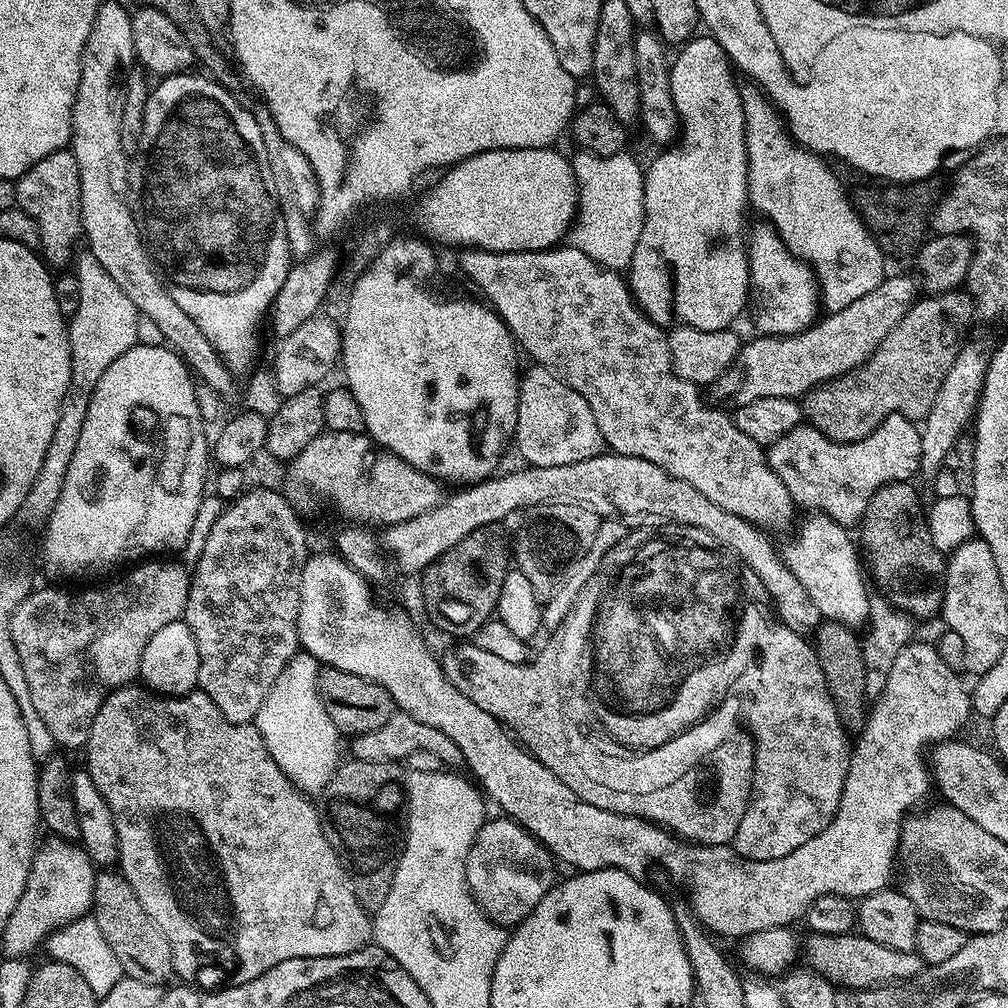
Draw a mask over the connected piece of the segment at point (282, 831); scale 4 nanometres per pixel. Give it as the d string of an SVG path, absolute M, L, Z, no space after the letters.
M130 683L125 684L123 688L115 688L112 692L109 692L107 698L102 702L98 714L94 714L94 722L90 726L90 738L86 745L86 753L88 752L86 770L90 774L94 786L98 786L98 794L102 794L102 798L106 798L106 806L110 806L110 814L114 818L114 830L118 834L118 854L120 855L118 871L121 876L126 878L126 882L130 882L134 894L138 894L138 902L142 906L142 910L146 910L146 914L150 914L150 918L159 926L162 934L166 934L166 942L170 942L172 947L173 973L177 977L180 975L179 979L183 983L195 986L197 989L219 990L222 988L233 988L239 984L250 982L254 978L266 974L266 970L278 966L278 962L286 962L290 958L326 958L327 956L337 956L338 954L354 954L358 950L369 947L374 940L372 931L373 917L370 915L369 909L364 908L360 904L360 900L356 896L356 891L352 885L352 879L342 866L338 854L334 854L334 850L324 833L324 827L320 824L320 814L317 805L313 801L311 804L308 801L311 799L301 792L300 789L294 787L290 782L290 778L286 778L286 774L278 766L278 762L274 762L274 758L270 758L270 750L266 750L266 742L262 742L262 734L256 728L255 723L231 724L218 710L218 706L214 706L214 702L210 702L208 695L199 690L187 692L184 696L161 696L147 686L136 687L135 683Z

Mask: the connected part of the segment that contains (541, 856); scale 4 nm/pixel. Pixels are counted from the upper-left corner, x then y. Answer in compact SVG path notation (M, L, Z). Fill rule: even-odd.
M485 819L478 830L470 854L466 854L466 882L476 903L490 919L501 926L515 926L521 924L550 891L557 879L557 865L552 853L521 824L499 819Z

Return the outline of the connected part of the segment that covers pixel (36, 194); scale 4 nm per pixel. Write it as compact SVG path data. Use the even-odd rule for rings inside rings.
M61 150L54 154L46 154L26 174L22 174L15 181L16 188L15 203L38 226L40 235L39 251L43 259L49 265L64 264L68 259L71 261L72 247L82 236L80 226L80 179L78 178L78 162L70 150Z

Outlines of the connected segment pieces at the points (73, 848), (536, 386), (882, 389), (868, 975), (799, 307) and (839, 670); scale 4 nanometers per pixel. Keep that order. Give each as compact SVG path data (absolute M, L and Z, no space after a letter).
M48 838L41 843L32 857L32 869L26 882L26 890L22 890L22 898L10 914L10 922L2 930L4 936L5 957L31 957L36 947L47 941L51 932L73 924L83 916L89 915L94 898L94 882L97 865L84 853L79 843L59 838Z
M539 366L529 367L529 372L526 371L520 377L520 387L515 393L518 398L518 410L516 411L516 430L514 433L514 448L520 451L520 456L525 465L531 466L533 468L541 468L542 466L570 466L574 462L582 462L585 458L594 458L599 456L601 452L605 451L606 445L602 434L598 430L598 422L594 422L594 413L591 412L590 406L586 402L586 398L582 398L582 394L578 394L570 386L566 386L557 376L550 374L550 370Z
M964 290L937 292L917 299L912 309L902 318L902 322L898 322L898 326L894 326L894 330L890 330L890 334L882 338L882 342L865 364L859 364L853 372L848 372L845 376L818 385L803 396L802 412L807 423L824 436L837 440L839 444L853 444L855 440L870 435L886 417L895 412L901 412L907 420L913 422L923 421L930 406L934 406L938 386L942 386L950 366L954 366L954 358L960 353L960 328L966 327L972 316L974 317L974 301Z
M863 934L846 936L809 935L806 940L807 963L812 971L822 974L834 986L845 986L850 990L871 990L886 984L899 984L915 980L925 971L924 959L917 952L890 950L882 942L874 942Z
M760 222L748 234L748 315L761 335L792 336L803 332L819 315L815 273L781 242L771 225Z
M821 619L814 633L818 666L822 666L822 674L826 674L826 686L830 690L830 698L834 698L834 710L838 710L838 718L842 726L852 734L859 733L863 728L866 705L870 700L866 690L866 666L862 640L859 635L856 635L853 629L842 622L826 619Z

